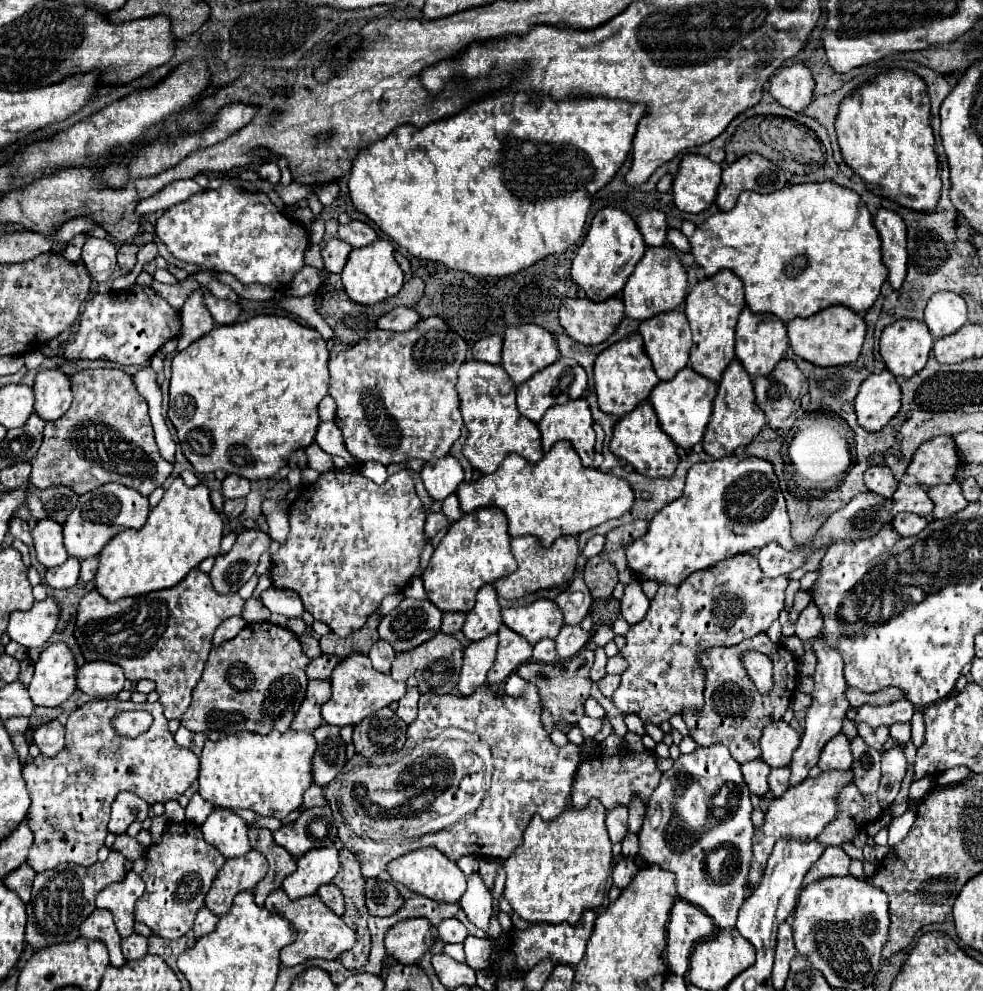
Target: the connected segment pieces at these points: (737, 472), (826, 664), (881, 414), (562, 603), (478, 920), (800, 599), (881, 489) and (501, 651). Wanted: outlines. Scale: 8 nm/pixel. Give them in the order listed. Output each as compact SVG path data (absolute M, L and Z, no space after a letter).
M732 454L722 460L698 462L696 466L692 466L688 470L684 494L654 514L648 532L628 546L626 558L628 566L636 574L654 578L660 584L680 584L686 576L690 576L696 570L710 568L734 554L764 548L768 542L774 540L786 550L796 548L796 544L790 538L790 520L786 514L786 502L778 486L778 478L774 474L774 466L758 456L738 458Z
M818 634L816 644L814 644L814 652L818 658L818 666L814 672L814 692L812 692L812 706L806 712L806 730L802 736L802 742L798 746L798 750L794 752L794 758L790 762L792 768L792 778L790 778L790 786L794 786L796 782L802 782L808 776L808 770L812 766L816 766L820 750L826 746L826 742L830 738L834 738L840 728L842 728L842 720L846 710L850 708L850 704L844 698L844 690L848 688L844 682L844 674L842 674L842 658L840 654L836 654L836 650L830 650L830 646L824 646L822 634Z
M882 370L880 374L870 374L856 396L856 414L858 424L864 430L876 432L884 428L892 416L900 410L902 390L898 386L896 376L890 370Z
M574 578L574 582L556 598L556 604L564 612L566 624L580 624L582 618L588 614L592 594L582 578Z
M470 874L468 876L468 888L464 896L460 898L460 906L466 912L468 920L476 926L482 928L489 938L490 918L492 918L492 896L490 890L484 886L480 874Z
M799 590L796 593L794 606L790 611L789 620L795 624L800 612L812 601L812 597L808 591Z
M870 466L864 472L864 482L870 492L880 494L884 498L892 498L894 490L896 490L896 478L888 470L888 466Z
M506 624L498 630L498 654L492 670L488 672L488 684L500 686L506 682L506 678L516 672L518 666L526 664L532 658L532 646L514 630L510 630Z

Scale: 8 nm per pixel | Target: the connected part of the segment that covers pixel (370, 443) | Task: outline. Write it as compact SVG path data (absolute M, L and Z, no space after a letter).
M430 316L430 318L420 320L412 330L402 332L402 334L400 332L388 332L388 330L372 330L372 334L368 334L366 340L362 340L354 348L332 356L330 362L328 362L328 366L330 366L330 396L338 404L336 424L338 424L338 428L344 434L346 450L352 456L356 456L360 462L374 460L374 462L380 462L384 466L388 466L388 464L404 464L404 462L408 462L412 458L420 458L420 460L428 462L428 460L446 456L448 450L450 450L450 446L458 440L460 428L462 428L462 414L460 414L460 404L458 404L458 394L454 390L454 384L456 384L456 378L458 378L458 368L466 360L466 352L468 352L466 340L460 334L456 334L454 330L450 330L438 316Z

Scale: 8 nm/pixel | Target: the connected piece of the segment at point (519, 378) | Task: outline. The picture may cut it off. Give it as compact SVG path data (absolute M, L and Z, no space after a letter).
M536 324L512 326L504 334L500 366L508 372L516 386L526 382L544 366L554 364L558 358L560 352L554 336Z

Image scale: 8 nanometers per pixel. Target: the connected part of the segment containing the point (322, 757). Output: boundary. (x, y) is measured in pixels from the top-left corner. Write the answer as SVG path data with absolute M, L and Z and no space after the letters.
M322 724L312 734L318 742L316 758L312 760L314 784L326 786L346 764L346 744L340 738L340 728L330 724Z

